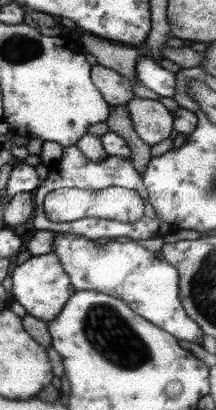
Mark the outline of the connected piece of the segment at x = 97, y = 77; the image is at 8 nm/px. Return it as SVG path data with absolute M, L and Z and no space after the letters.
M96 64L91 66L89 77L94 88L101 93L101 97L109 107L124 107L134 97L130 83L112 69Z

